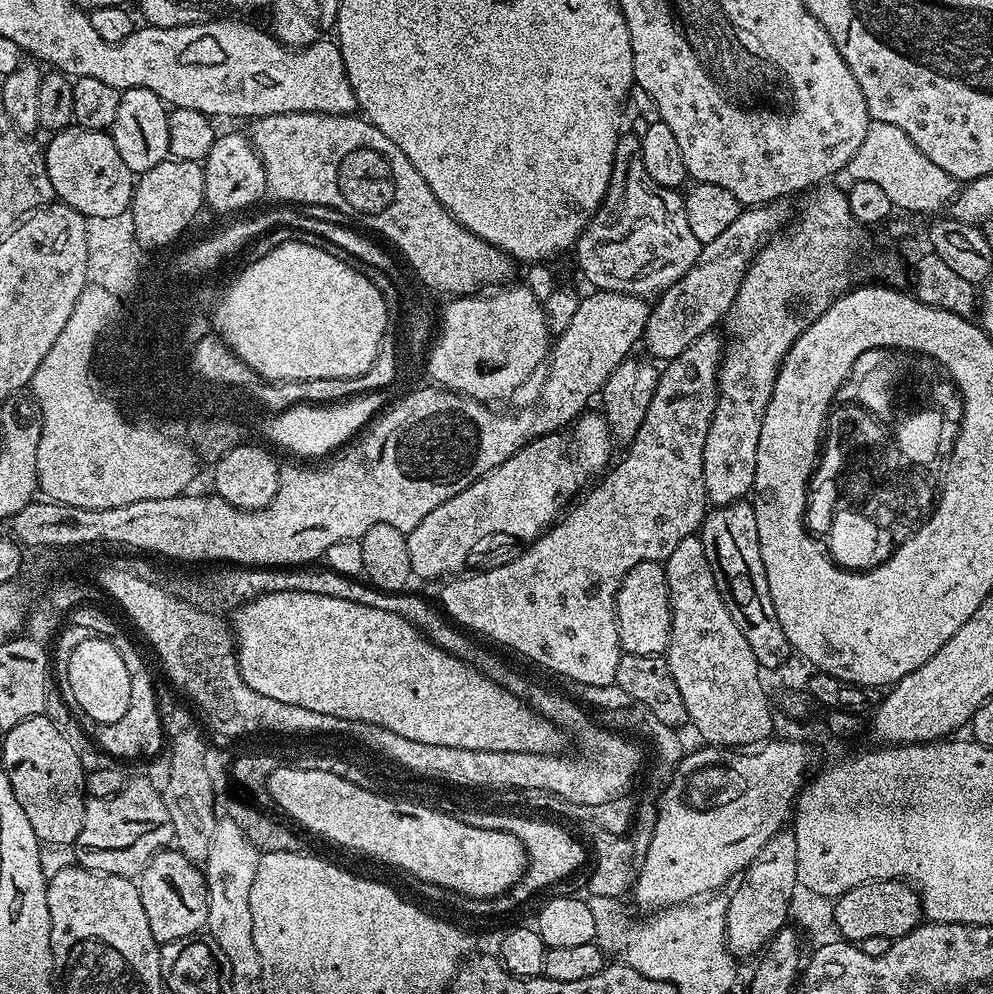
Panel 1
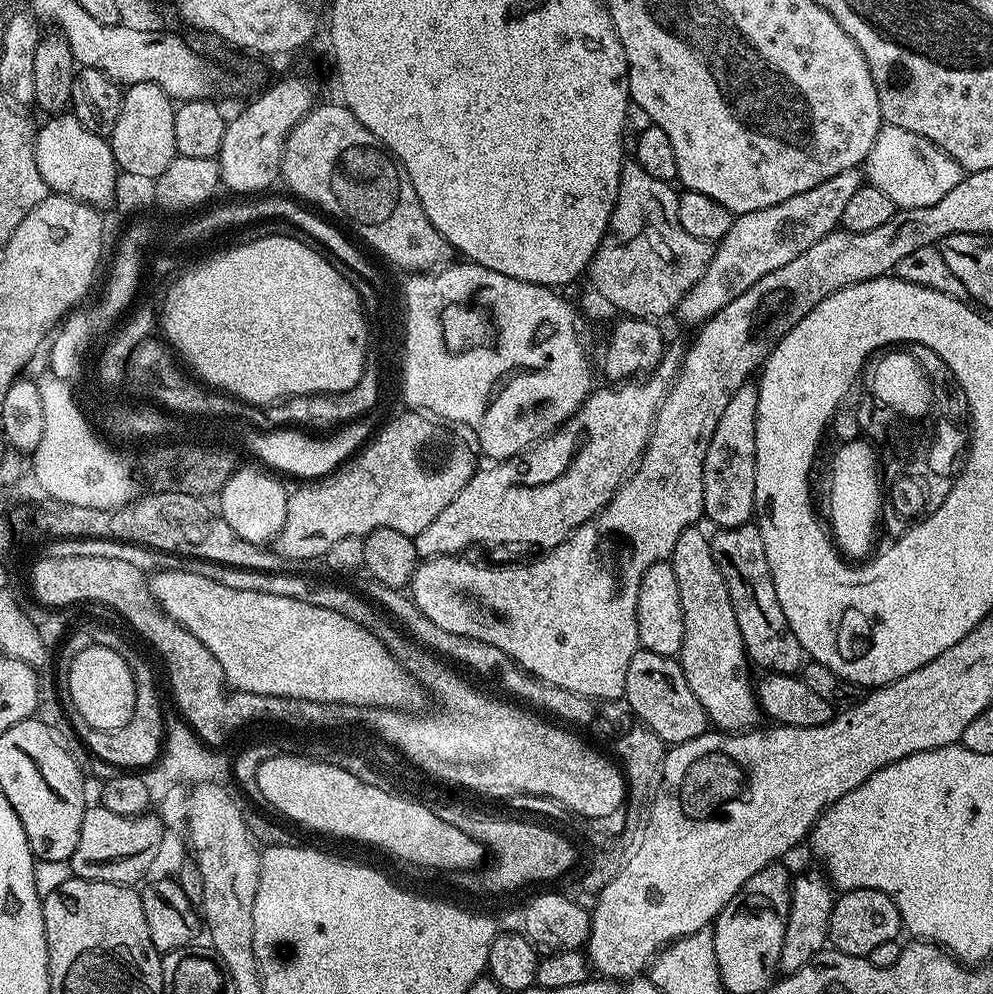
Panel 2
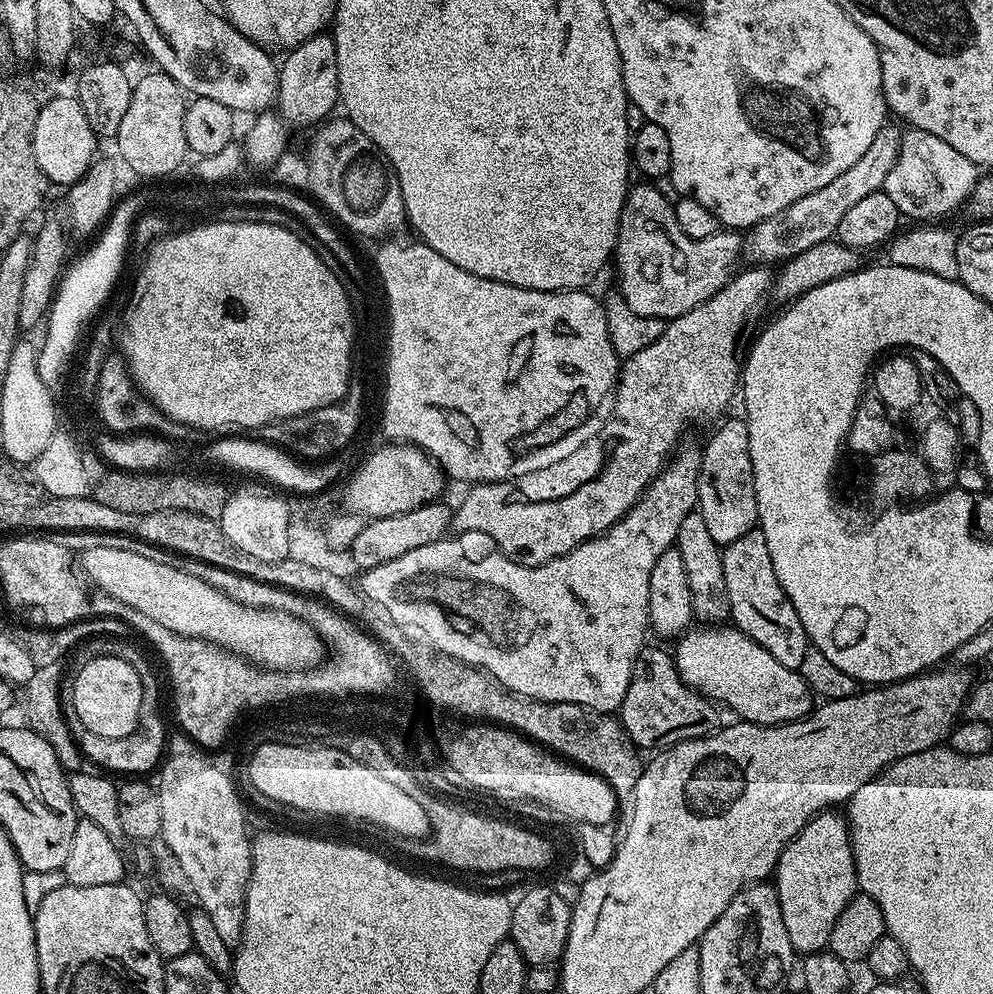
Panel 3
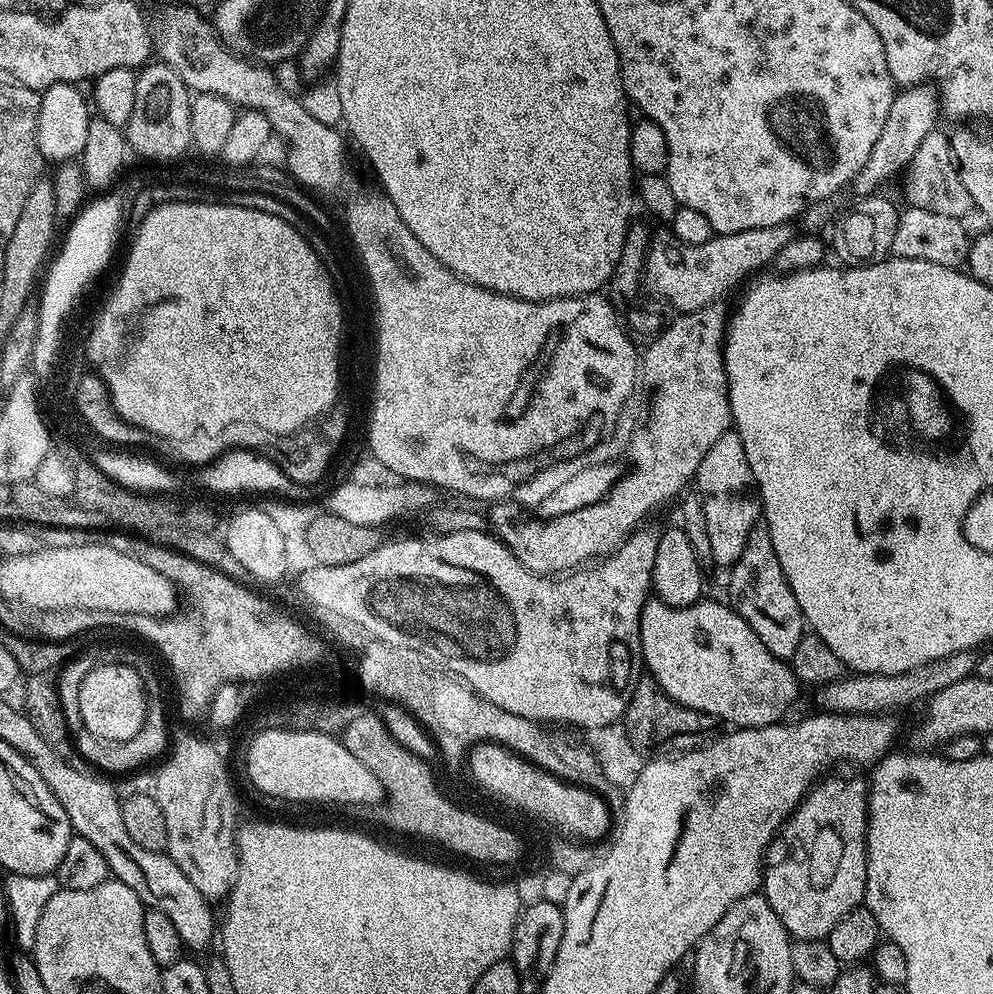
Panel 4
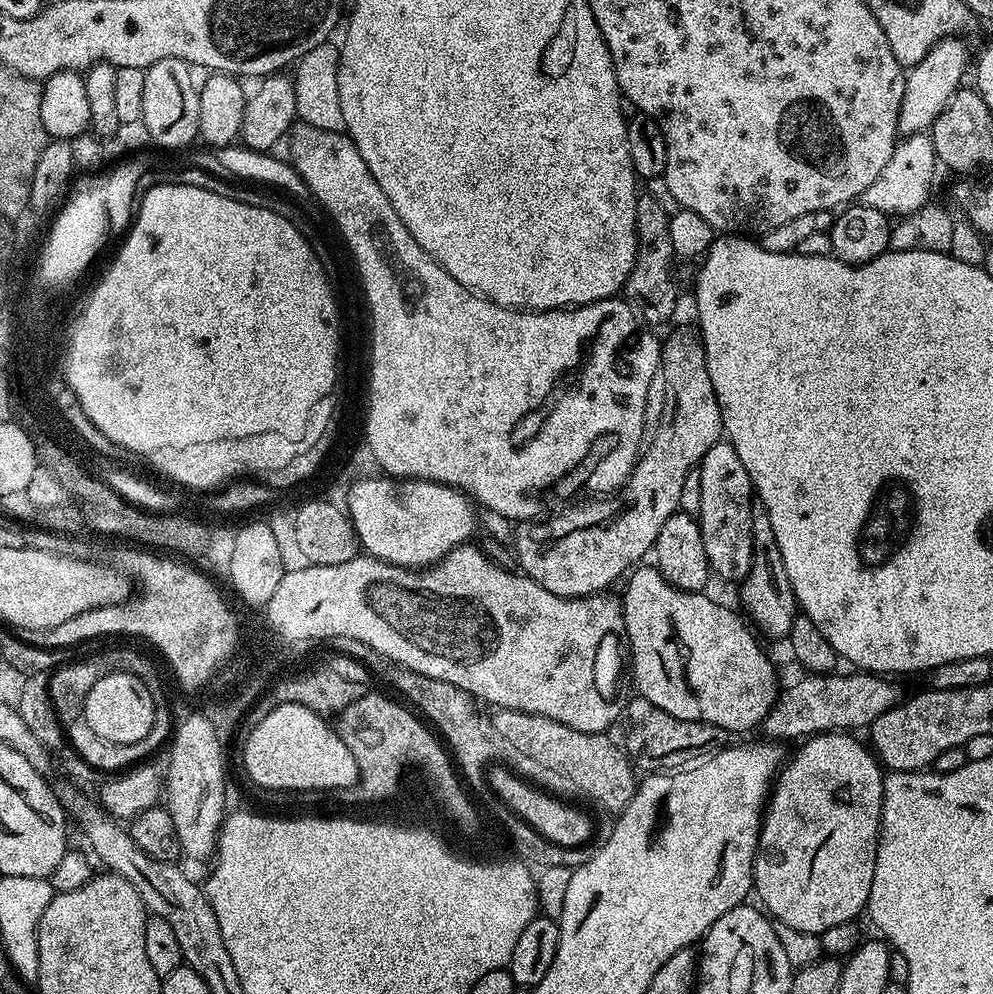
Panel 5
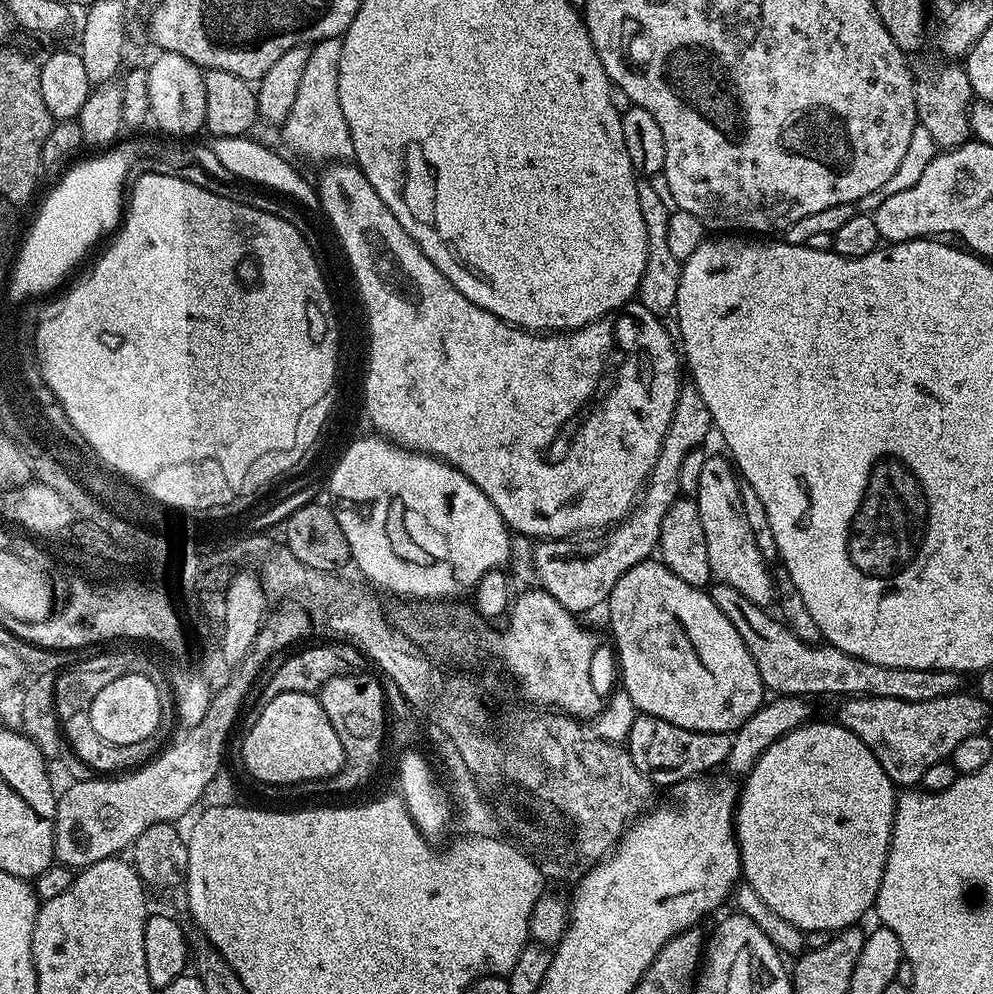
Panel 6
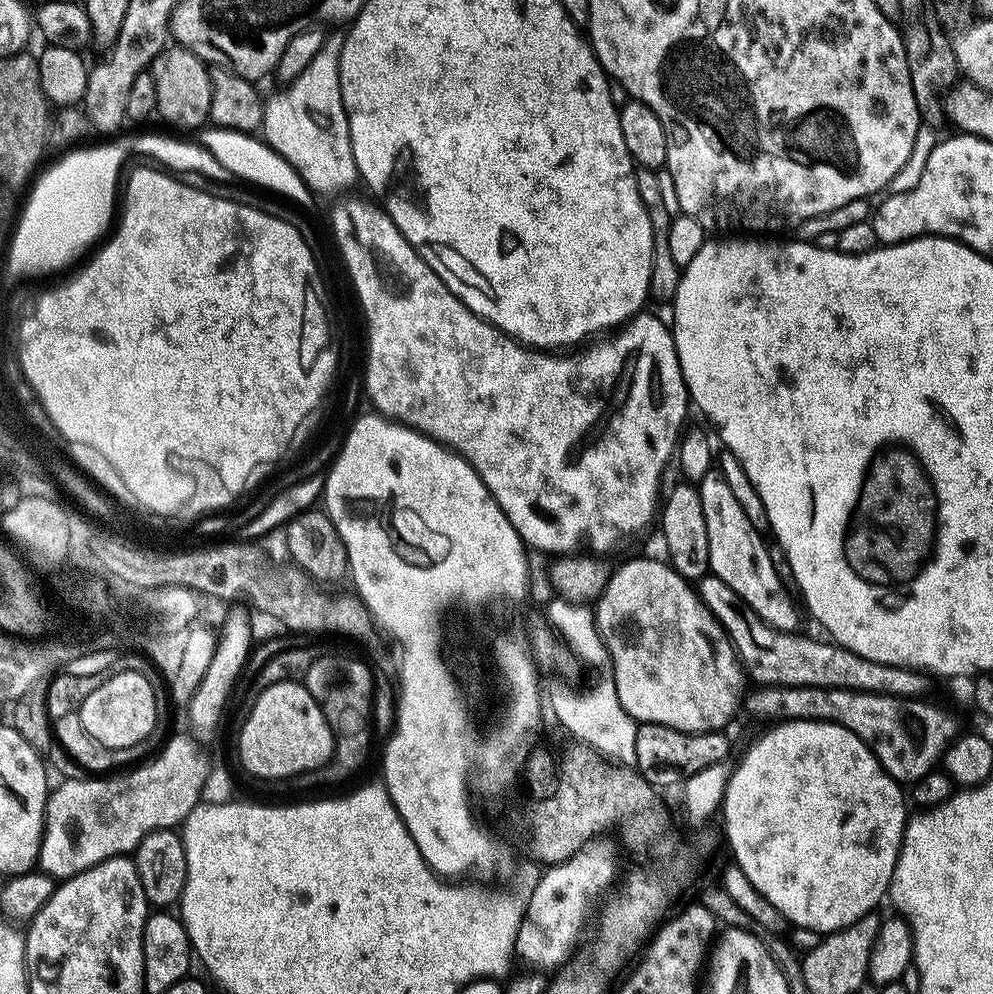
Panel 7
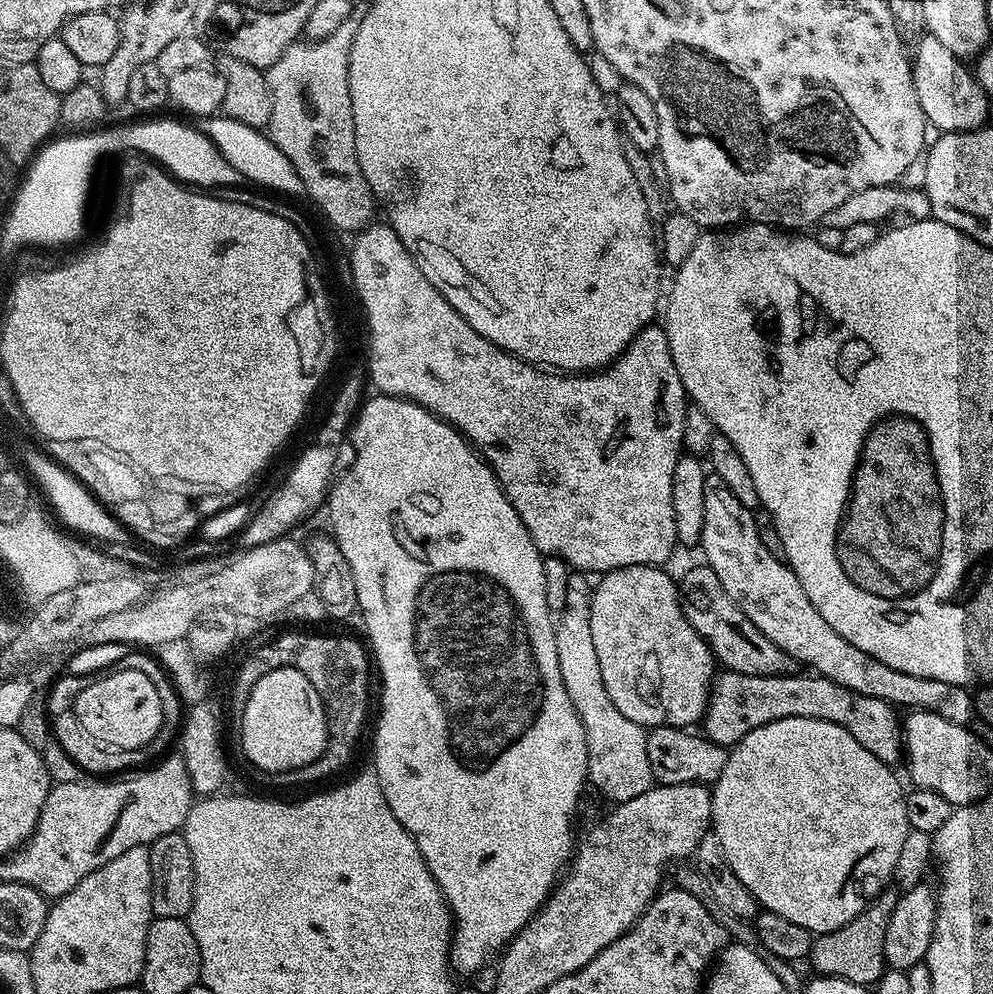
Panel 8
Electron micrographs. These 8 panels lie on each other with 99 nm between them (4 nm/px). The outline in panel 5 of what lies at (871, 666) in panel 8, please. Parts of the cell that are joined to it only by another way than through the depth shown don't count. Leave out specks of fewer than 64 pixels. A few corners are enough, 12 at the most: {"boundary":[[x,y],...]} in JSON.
{"boundary":[[721,438],[699,462],[709,569],[742,582],[752,565],[754,489]]}

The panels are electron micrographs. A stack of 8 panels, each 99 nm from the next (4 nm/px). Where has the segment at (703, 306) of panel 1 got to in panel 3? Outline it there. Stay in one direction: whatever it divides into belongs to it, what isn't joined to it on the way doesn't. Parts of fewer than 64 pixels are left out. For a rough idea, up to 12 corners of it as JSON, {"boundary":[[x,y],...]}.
{"boundary":[[901,129],[870,150],[834,182],[747,233],[742,252],[772,266],[833,239],[861,199],[881,191]]}

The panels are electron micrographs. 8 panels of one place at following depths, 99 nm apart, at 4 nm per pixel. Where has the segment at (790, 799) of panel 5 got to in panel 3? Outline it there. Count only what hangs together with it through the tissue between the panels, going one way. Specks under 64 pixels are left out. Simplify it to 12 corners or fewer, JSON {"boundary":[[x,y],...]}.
{"boundary":[[819,812],[776,859],[796,954],[857,895],[848,822]]}

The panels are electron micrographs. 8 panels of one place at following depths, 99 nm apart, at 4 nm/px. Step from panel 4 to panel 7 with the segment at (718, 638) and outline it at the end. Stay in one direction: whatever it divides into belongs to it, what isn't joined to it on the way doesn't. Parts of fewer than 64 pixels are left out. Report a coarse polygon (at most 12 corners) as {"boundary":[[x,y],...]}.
{"boundary":[[660,560],[594,604],[640,724],[727,729],[745,691],[724,628]]}

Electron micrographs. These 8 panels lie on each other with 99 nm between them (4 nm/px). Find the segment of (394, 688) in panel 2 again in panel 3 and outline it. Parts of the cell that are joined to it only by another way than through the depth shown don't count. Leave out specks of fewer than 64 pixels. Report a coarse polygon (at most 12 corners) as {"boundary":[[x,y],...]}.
{"boundary":[[88,546],[99,591],[166,631],[283,673],[325,659],[289,612],[166,562]]}

